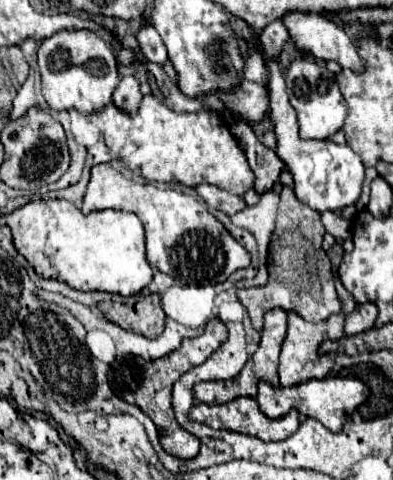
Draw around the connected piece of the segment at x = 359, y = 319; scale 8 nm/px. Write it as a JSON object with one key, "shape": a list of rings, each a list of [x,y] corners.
{"shape":[[[371,303],[357,305],[357,309],[349,315],[345,315],[345,335],[355,335],[371,329],[375,325],[377,309]]]}

